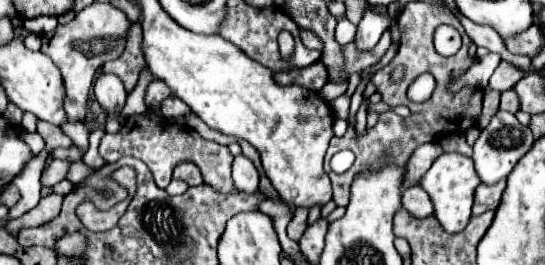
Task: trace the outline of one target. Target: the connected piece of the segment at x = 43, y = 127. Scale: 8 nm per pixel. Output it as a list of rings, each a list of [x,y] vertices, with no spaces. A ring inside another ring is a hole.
[[[38,122],[38,128],[40,128],[40,136],[46,142],[46,148],[44,148],[46,152],[56,150],[56,148],[72,148],[74,146],[70,136],[66,136],[62,128],[48,124],[48,122]]]

